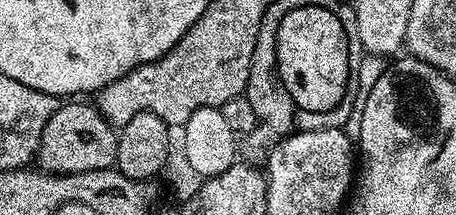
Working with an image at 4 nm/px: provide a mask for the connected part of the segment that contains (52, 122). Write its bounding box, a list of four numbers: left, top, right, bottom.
[37,101,119,175]

